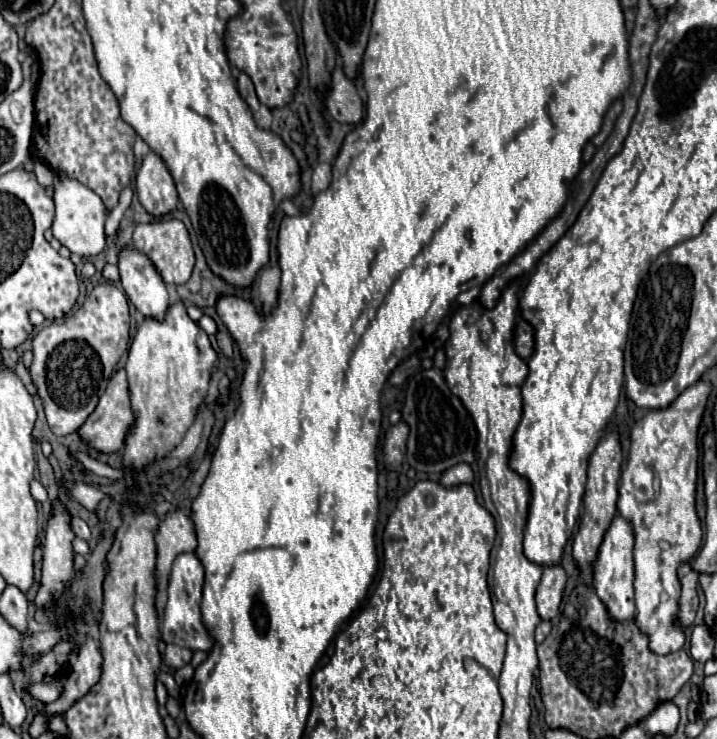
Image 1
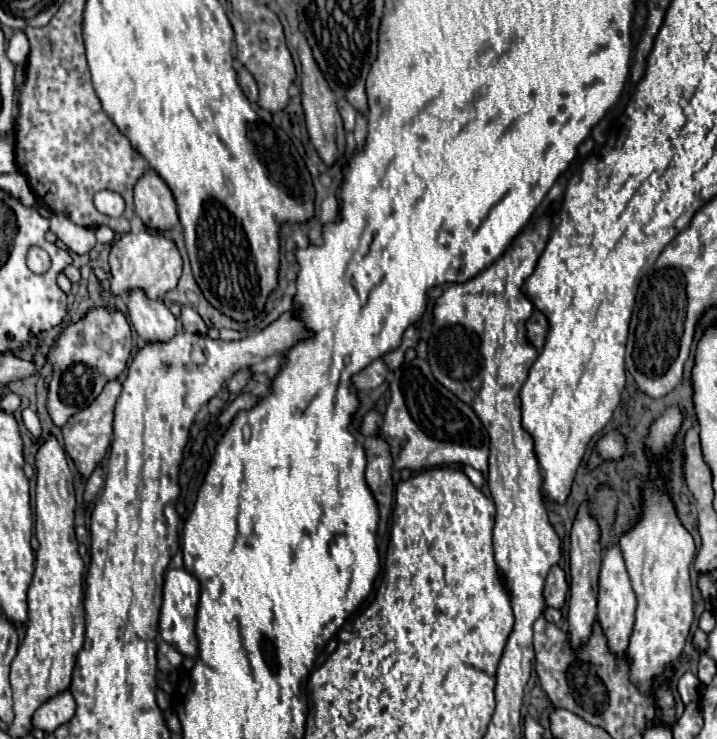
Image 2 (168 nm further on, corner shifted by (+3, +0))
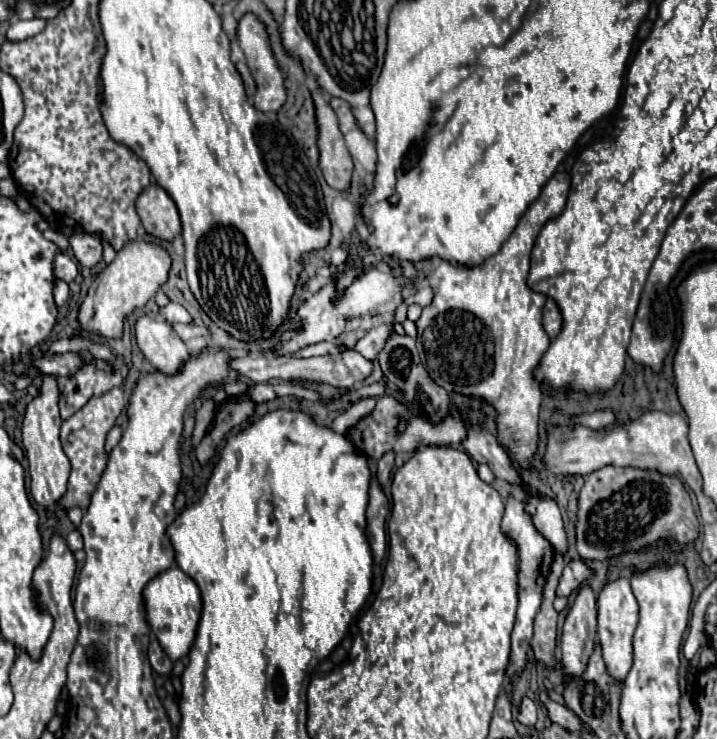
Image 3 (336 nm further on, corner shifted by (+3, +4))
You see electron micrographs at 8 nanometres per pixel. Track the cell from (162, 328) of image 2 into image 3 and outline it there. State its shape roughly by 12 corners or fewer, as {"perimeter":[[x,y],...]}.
{"perimeter":[[138,317],[136,341],[152,367],[176,373],[188,359],[172,323]]}

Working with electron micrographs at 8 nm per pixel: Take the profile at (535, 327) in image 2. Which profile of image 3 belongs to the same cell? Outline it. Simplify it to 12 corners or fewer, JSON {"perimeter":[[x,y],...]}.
{"perimeter":[[548,299],[542,325],[550,339],[560,333],[558,305]]}

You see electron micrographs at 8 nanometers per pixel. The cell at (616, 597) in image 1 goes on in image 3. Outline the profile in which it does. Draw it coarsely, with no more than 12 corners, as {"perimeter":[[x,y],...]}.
{"perimeter":[[630,579],[598,593],[598,639],[618,681],[632,667],[638,603]]}

